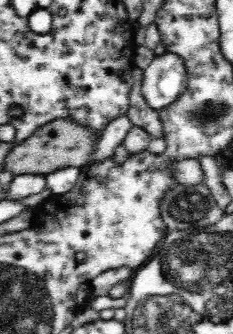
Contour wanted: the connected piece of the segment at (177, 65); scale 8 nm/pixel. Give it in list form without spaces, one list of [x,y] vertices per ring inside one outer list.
[[[168,50],[160,56],[154,55],[143,70],[143,97],[159,111],[185,93],[188,75],[185,60],[178,53]]]

